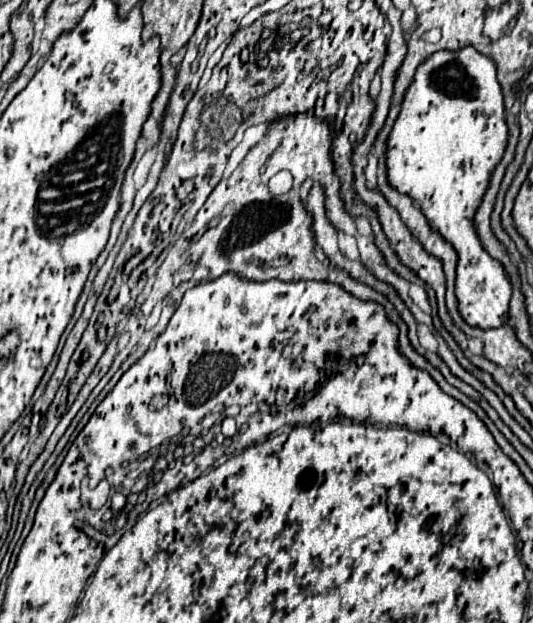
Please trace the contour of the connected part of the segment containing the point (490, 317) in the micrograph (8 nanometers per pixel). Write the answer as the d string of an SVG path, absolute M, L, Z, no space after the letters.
M464 47L460 51L438 51L428 57L418 69L404 97L402 111L396 119L396 125L388 139L386 165L388 181L400 193L410 195L414 201L420 201L422 211L426 213L434 231L448 239L458 251L458 269L456 269L456 297L462 317L480 329L492 329L504 325L504 315L510 309L512 283L506 275L506 269L500 261L492 259L478 239L474 225L474 215L482 203L484 193L490 187L492 171L500 163L508 145L508 125L504 117L504 95L496 79L496 63L490 57L478 53L474 47Z

